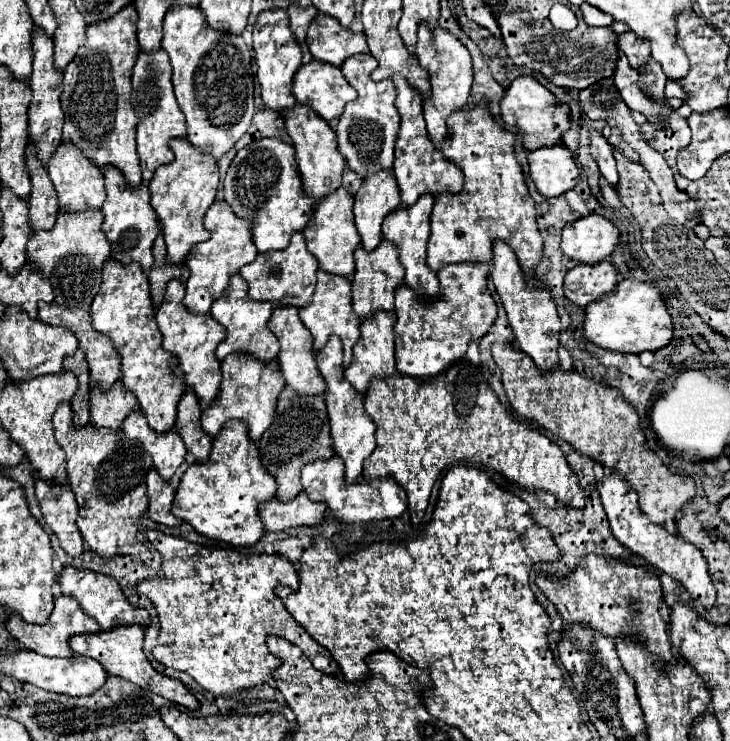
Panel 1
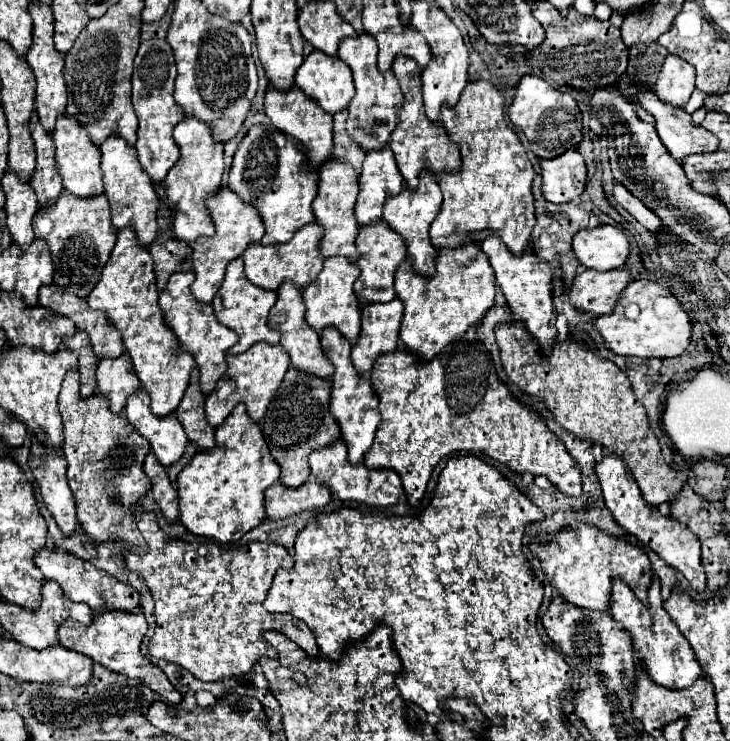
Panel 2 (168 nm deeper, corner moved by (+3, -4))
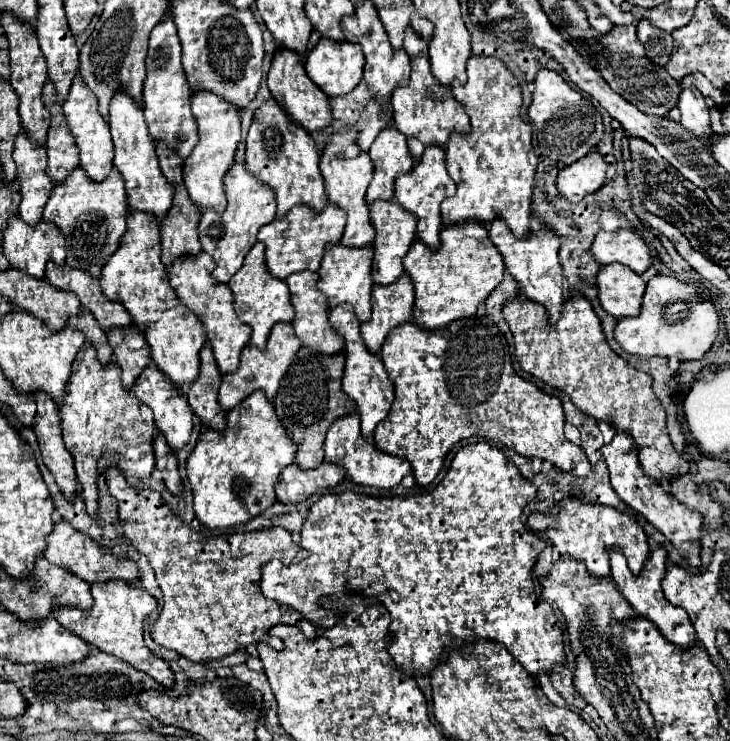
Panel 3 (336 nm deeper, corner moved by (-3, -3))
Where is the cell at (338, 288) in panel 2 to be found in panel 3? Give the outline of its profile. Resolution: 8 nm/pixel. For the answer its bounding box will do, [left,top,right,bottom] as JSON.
[317,244,373,322]

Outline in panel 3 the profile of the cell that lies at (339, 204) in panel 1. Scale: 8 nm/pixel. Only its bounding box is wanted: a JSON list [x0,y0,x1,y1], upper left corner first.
[321,128,375,248]

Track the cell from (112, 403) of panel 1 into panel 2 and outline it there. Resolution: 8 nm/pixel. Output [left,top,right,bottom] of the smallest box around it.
[97,355,141,415]

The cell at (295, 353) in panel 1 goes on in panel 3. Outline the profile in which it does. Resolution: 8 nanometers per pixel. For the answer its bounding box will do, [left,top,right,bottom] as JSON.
[287,274,343,356]

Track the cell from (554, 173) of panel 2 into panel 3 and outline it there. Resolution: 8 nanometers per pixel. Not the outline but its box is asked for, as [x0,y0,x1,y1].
[557,150,607,202]

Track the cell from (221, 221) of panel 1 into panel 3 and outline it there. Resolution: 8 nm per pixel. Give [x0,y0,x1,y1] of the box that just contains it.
[199,164,275,284]

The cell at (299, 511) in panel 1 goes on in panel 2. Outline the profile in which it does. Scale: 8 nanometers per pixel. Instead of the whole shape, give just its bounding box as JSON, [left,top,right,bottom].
[265,477,329,519]

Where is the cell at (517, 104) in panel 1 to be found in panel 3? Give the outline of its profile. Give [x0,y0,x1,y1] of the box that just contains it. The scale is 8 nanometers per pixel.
[527,70,603,164]

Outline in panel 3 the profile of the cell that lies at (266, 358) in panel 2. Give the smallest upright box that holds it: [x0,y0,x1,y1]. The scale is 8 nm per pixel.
[219,324,301,412]

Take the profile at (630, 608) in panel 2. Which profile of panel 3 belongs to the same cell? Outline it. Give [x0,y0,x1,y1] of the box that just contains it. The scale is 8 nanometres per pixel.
[611,548,697,650]

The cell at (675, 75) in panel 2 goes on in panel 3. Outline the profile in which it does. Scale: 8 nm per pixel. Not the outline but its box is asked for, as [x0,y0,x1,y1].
[677,84,713,142]

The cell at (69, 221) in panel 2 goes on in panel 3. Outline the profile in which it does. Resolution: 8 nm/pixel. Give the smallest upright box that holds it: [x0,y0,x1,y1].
[43,170,127,278]

